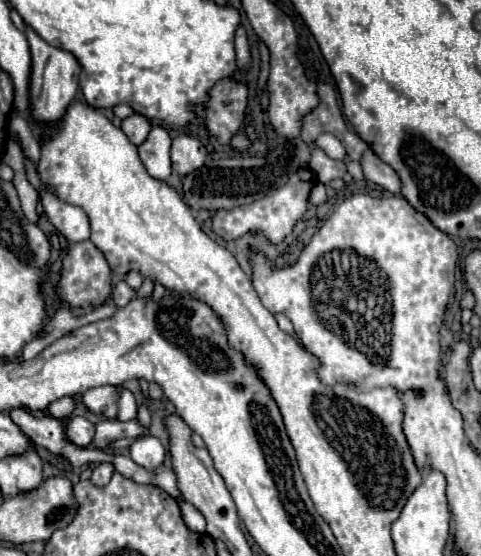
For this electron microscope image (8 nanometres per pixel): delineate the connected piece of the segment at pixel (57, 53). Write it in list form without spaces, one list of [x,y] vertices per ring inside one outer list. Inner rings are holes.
[[[26,29],[24,31],[30,43],[30,51],[32,51],[32,77],[30,77],[30,99],[32,99],[32,117],[34,121],[46,123],[48,127],[56,125],[66,107],[72,103],[76,89],[78,89],[78,75],[80,75],[80,63],[78,59],[64,49],[52,47],[48,45],[40,35],[36,35],[34,29]]]

